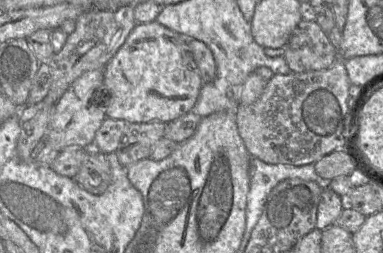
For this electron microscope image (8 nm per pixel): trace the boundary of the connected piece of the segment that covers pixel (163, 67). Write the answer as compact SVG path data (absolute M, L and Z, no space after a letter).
M156 20L149 23L136 23L124 44L103 68L104 83L98 92L102 94L107 117L128 123L160 121L168 123L189 113L194 107L203 86L202 78L186 44L187 35L175 32Z

